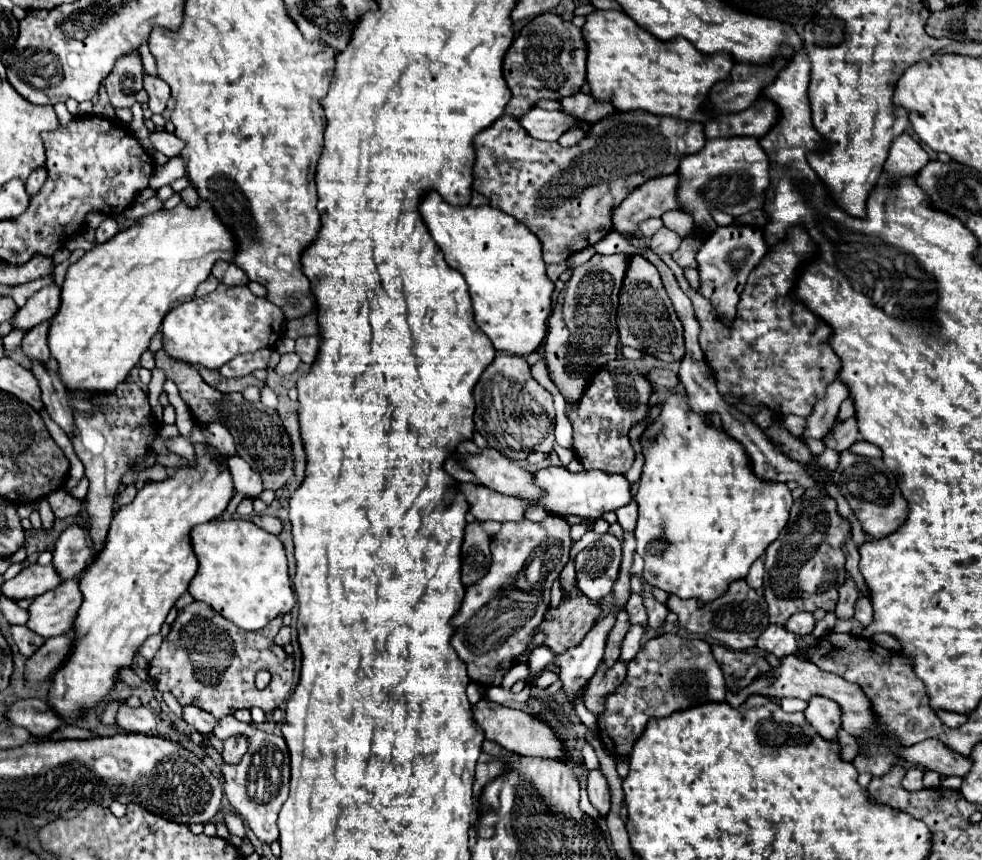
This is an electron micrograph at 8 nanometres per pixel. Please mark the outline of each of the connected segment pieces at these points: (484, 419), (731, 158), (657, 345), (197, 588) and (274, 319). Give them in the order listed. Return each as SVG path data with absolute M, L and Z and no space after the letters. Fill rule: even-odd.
M499 354L485 368L473 390L475 398L475 430L495 448L501 456L511 460L525 460L531 452L553 450L555 442L555 408L551 394L539 386L529 372L529 364L523 356Z
M713 138L707 140L703 150L699 150L697 154L687 154L685 158L681 158L677 178L677 202L681 210L693 216L697 228L711 234L715 230L711 210L723 210L737 218L741 214L747 214L749 210L763 206L765 190L769 186L769 162L757 138Z
M633 254L627 262L627 272L619 292L617 328L621 344L637 348L641 352L653 354L663 362L673 362L683 358L683 328L673 310L673 304L663 288L657 268L639 254Z
M209 520L205 524L197 524L191 530L191 548L199 560L199 570L189 584L189 594L195 600L213 606L235 626L243 630L261 630L275 616L287 614L293 608L295 598L287 574L285 548L275 534L255 526L251 520Z
M219 284L215 292L203 298L183 302L163 318L163 350L171 358L189 366L221 368L237 354L273 348L283 336L285 318L269 300L255 296L247 286Z

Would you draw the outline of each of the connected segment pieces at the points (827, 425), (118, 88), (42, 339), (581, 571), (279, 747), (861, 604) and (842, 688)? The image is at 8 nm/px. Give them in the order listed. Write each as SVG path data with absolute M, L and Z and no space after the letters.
M835 380L833 384L829 384L827 394L821 402L815 404L813 414L809 414L807 418L807 426L805 426L805 434L801 434L801 442L807 442L809 438L817 438L821 440L833 426L835 426L835 416L839 412L841 402L849 396L847 388L843 382Z
M137 52L117 60L113 72L105 78L109 100L115 108L131 108L135 104L137 90L143 88L143 64Z
M47 322L27 330L23 342L21 342L21 350L25 352L25 356L29 360L37 360L37 362L47 362L49 360L49 348L47 348Z
M605 532L597 542L581 550L575 558L577 588L593 602L603 600L619 574L621 540Z
M233 716L221 718L217 722L217 728L213 728L213 734L215 736L219 736L219 734L245 734L245 738L249 742L249 750L239 764L235 764L235 766L223 764L223 778L225 778L223 788L225 788L229 804L249 824L253 834L261 842L271 844L273 840L279 838L277 814L289 796L291 756L289 756L289 748L285 744L285 738L277 736L277 734L267 734L251 724L235 720Z
M859 596L857 598L857 602L855 602L855 618L863 624L863 626L867 626L869 622L871 622L871 612L873 608L871 608L871 602L865 598L865 596Z
M793 654L789 656L783 656L779 660L779 666L773 668L773 678L757 678L757 682L753 682L753 686L745 686L745 690L739 690L739 692L727 692L727 702L737 708L739 704L745 702L745 698L749 694L763 694L763 696L769 696L769 698L783 698L783 696L795 696L795 698L801 698L801 700L809 700L813 696L825 696L825 698L831 698L835 700L839 706L841 706L841 724L843 724L843 730L847 730L849 734L855 734L855 736L861 736L861 734L867 734L867 730L873 728L873 712L871 712L871 704L869 700L865 698L865 694L861 692L859 686L847 682L845 678L837 676L837 674L831 674L831 672L823 672L821 668L817 668L813 662L807 662L807 660L801 660Z

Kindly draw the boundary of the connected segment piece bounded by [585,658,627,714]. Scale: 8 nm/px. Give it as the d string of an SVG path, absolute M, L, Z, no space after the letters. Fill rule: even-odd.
M621 658L613 666L607 666L605 662L601 662L601 666L597 668L597 674L593 674L593 678L589 680L585 706L593 714L599 714L603 710L603 698L623 682L625 674L627 674L627 666Z

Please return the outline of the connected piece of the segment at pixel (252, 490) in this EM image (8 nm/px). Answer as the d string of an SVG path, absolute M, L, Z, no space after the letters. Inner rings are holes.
M231 456L227 460L227 466L233 476L235 490L245 494L247 498L257 498L257 494L263 490L263 484L261 484L261 478L251 470L251 466L239 456Z

